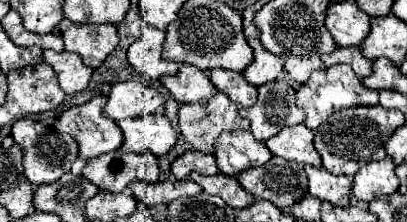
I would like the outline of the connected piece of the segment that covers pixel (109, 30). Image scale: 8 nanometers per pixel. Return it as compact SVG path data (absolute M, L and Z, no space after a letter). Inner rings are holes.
M63 20L53 30L57 36L63 38L65 50L75 52L83 58L83 64L97 68L103 60L115 50L119 44L117 28L103 24L103 26L79 26L75 22Z

